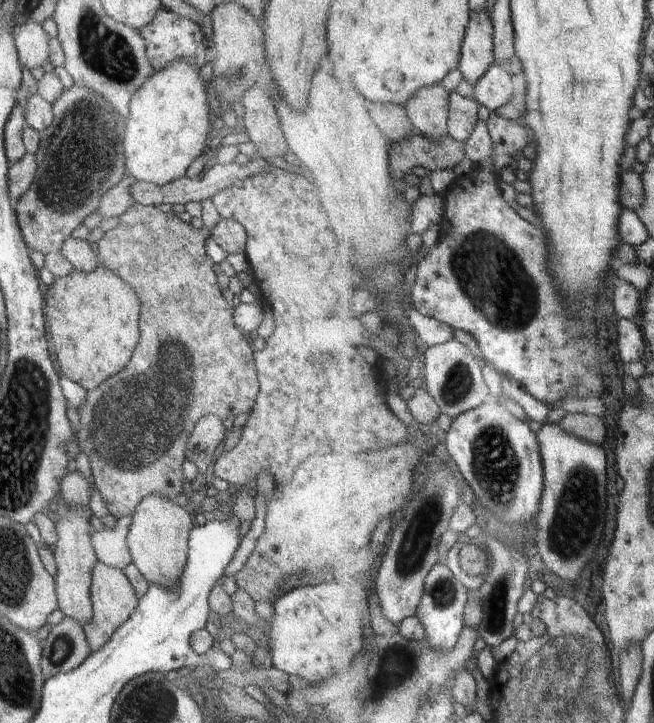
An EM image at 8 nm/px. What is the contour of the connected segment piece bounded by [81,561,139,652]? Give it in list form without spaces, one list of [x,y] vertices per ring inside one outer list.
[[[97,561],[91,572],[90,600],[92,600],[92,620],[82,627],[90,650],[96,652],[108,642],[113,634],[132,616],[138,604],[132,584],[122,570]]]

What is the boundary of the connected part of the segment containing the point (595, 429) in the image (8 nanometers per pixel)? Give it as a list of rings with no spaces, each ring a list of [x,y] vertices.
[[[568,413],[560,424],[568,434],[574,434],[594,444],[602,445],[606,438],[606,424],[604,424],[603,417],[584,413]]]

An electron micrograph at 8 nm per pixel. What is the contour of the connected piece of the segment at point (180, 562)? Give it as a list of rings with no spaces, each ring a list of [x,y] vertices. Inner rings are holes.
[[[158,494],[146,496],[136,507],[127,534],[127,545],[132,563],[149,584],[158,584],[164,590],[174,590],[186,566],[188,534],[193,527],[192,518],[184,507],[166,500]]]

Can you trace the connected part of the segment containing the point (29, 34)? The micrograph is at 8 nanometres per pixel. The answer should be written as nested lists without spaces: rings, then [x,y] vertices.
[[[28,22],[14,36],[20,66],[28,70],[42,67],[50,60],[49,36],[42,26]]]

